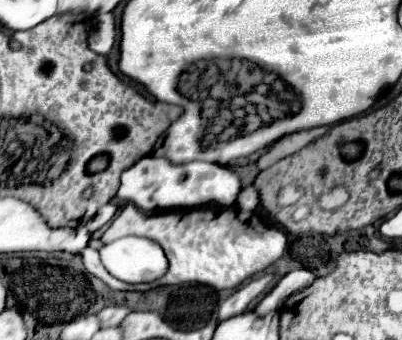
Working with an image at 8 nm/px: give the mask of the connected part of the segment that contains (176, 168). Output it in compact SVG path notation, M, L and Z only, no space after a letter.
M147 155L123 171L117 197L133 203L144 213L154 213L166 209L168 211L175 208L176 210L188 209L207 203L219 203L223 207L231 207L235 205L239 191L241 191L239 177L227 167L205 163L205 161L191 161L191 163L175 165L167 161L165 157Z

